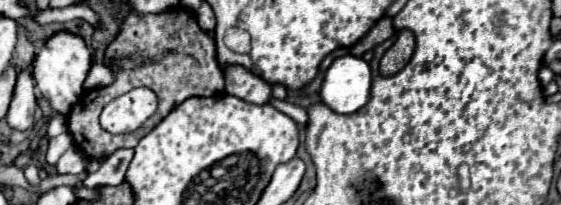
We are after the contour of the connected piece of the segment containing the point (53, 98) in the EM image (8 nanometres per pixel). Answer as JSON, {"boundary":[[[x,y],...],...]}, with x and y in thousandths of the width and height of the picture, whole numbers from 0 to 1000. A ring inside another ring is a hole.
{"boundary":[[[105,156],[91,195],[84,195],[59,293],[59,371],[70,449],[87,488],[91,527],[112,566],[119,566],[134,498],[144,478],[148,400],[155,380],[159,332],[162,332],[159,224],[148,205],[148,185],[123,156]]]}

